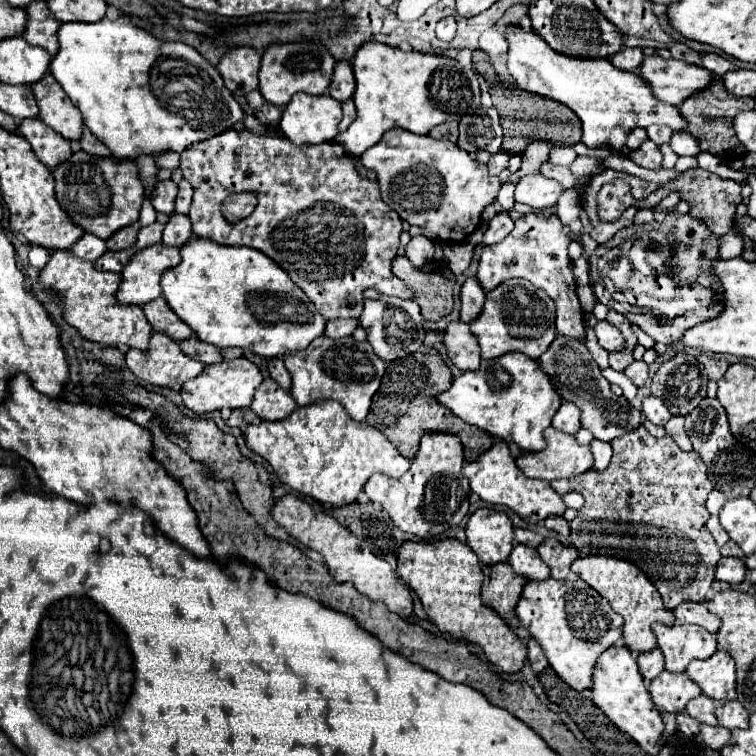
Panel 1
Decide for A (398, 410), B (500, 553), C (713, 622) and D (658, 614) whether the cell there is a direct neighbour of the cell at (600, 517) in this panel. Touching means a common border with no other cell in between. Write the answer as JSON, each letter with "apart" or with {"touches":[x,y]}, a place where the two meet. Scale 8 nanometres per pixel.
{"A":"apart","B":"apart","C":{"touches":[687,601]},"D":{"touches":[638,568]}}

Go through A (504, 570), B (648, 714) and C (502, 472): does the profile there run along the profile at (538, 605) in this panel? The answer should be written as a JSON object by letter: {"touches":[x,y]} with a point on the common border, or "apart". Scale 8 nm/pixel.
{"A":{"touches":[519,598]},"B":{"touches":[595,665]},"C":"apart"}

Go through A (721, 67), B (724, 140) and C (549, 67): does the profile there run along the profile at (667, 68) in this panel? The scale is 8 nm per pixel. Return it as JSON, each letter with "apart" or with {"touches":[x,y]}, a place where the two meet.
{"A":{"touches":[708,69]},"B":{"touches":[696,91]},"C":{"touches":[651,91]}}

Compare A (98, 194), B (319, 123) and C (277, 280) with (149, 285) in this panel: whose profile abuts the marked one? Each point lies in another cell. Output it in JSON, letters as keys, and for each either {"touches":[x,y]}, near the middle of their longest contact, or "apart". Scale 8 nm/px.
{"A":"apart","B":"apart","C":{"touches":[168,269]}}

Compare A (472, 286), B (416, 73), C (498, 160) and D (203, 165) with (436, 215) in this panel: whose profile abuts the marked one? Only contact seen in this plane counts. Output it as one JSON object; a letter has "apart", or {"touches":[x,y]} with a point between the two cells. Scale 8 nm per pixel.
{"A":"apart","B":{"touches":[392,129]},"C":{"touches":[489,172]},"D":{"touches":[386,202]}}

